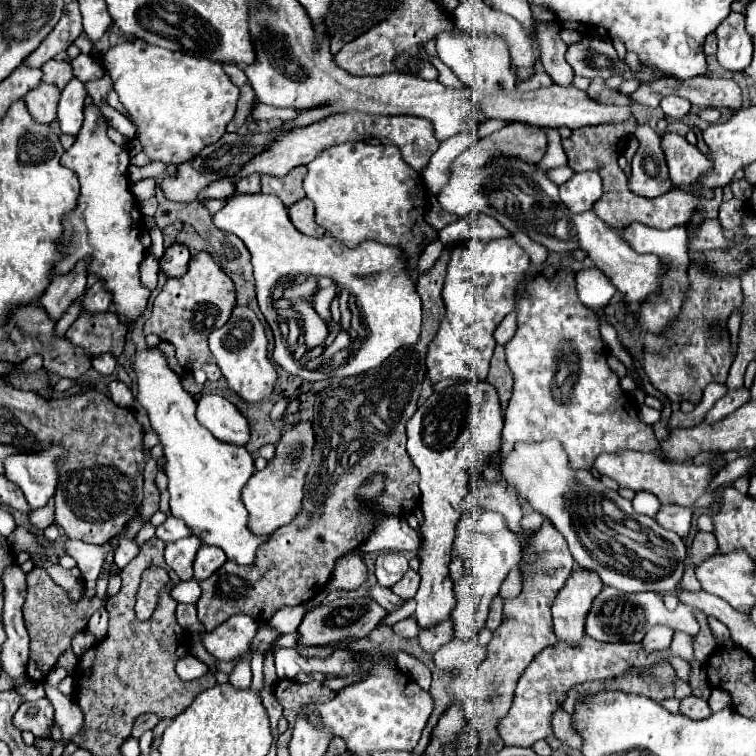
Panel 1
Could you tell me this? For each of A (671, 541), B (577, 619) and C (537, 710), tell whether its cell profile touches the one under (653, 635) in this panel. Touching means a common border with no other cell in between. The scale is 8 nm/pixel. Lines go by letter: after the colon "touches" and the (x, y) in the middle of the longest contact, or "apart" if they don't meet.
A: apart
B: apart
C: touches (660, 650)

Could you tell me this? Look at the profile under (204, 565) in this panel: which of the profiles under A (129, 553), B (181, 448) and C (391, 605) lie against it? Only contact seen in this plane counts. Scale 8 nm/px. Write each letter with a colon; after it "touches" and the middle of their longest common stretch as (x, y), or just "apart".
A: apart
B: touches (217, 547)
C: apart

